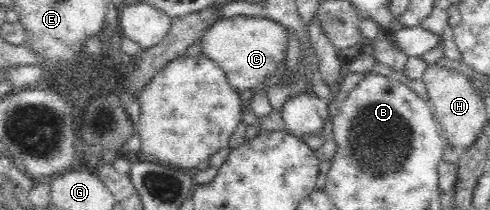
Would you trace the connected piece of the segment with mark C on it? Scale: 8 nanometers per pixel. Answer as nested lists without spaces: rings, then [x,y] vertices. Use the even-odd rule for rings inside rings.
[[[235,16],[218,19],[207,27],[201,35],[203,56],[217,64],[229,81],[229,85],[237,92],[256,88],[268,81],[271,75],[277,73],[277,67],[285,59],[288,49],[289,31],[268,18],[252,16]]]

